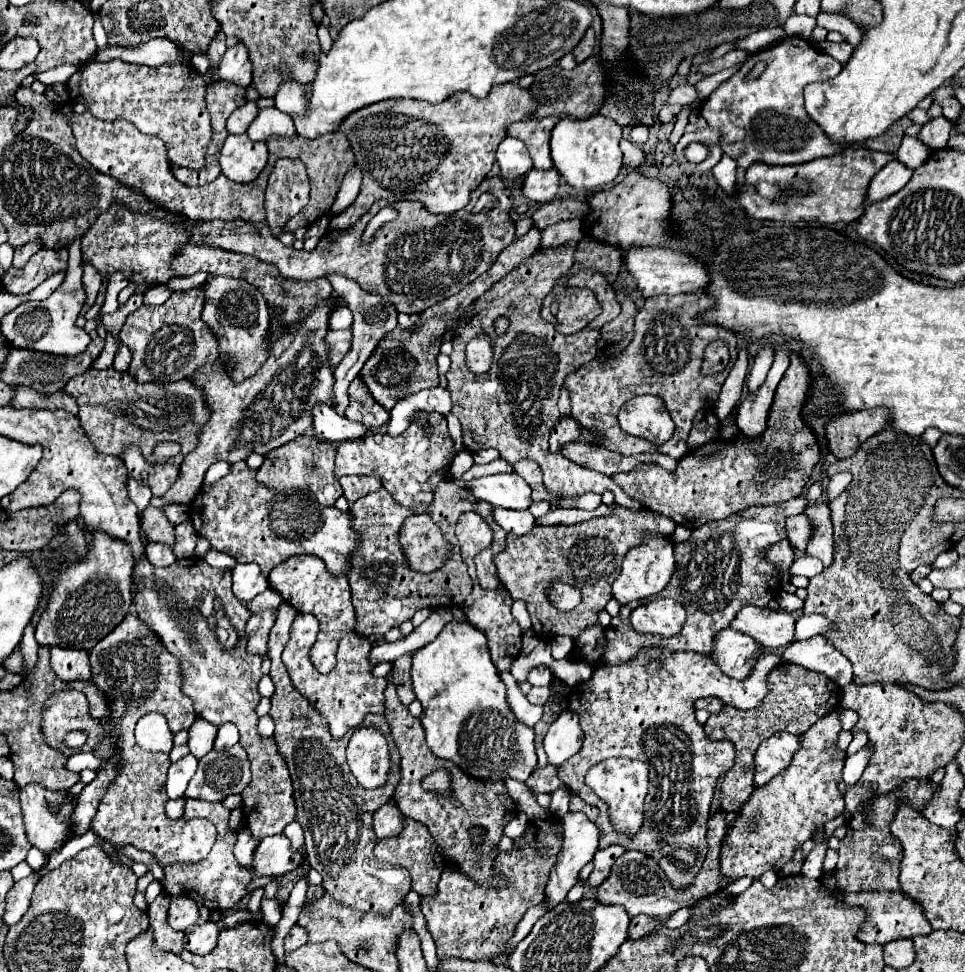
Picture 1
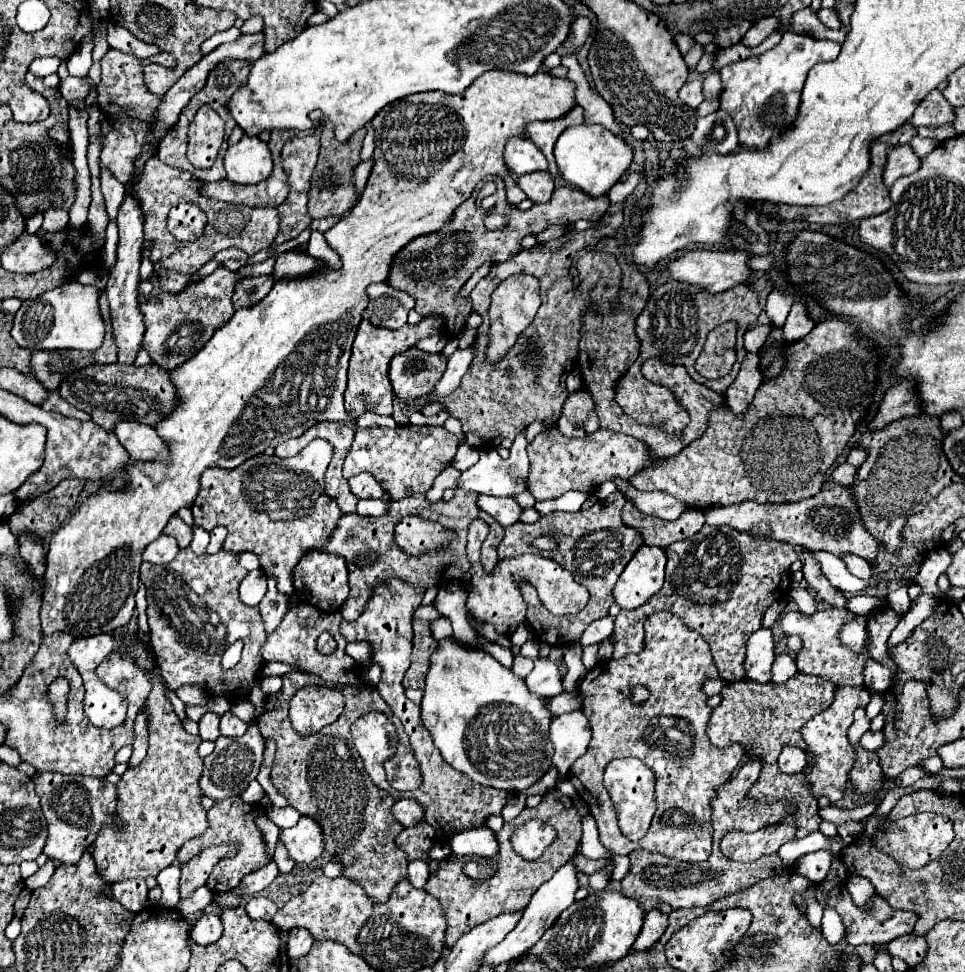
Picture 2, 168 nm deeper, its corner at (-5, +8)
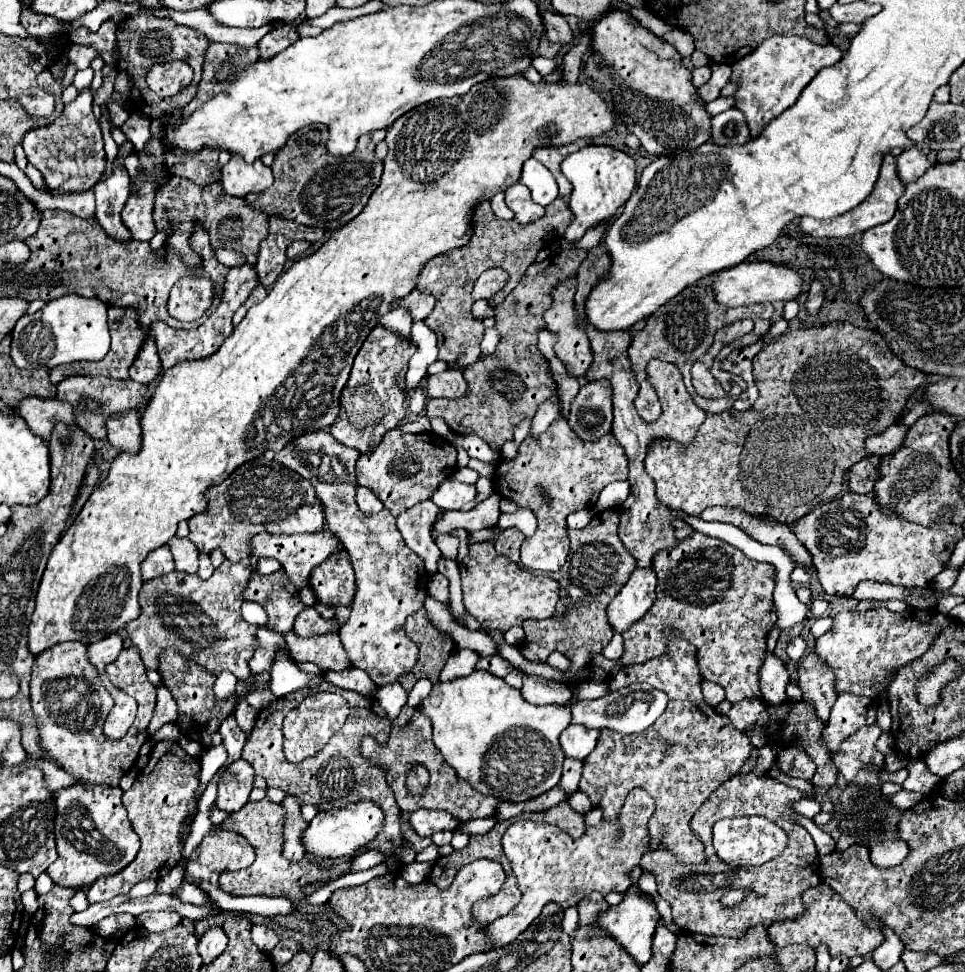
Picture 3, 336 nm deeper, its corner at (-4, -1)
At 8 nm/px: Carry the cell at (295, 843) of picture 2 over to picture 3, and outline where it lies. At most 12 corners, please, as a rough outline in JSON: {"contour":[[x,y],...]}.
{"contour":[[374,803],[318,813],[306,857],[348,857],[382,827]]}

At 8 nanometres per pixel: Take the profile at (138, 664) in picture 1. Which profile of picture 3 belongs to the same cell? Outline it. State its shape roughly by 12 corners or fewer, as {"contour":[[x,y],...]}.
{"contour":[[158,741],[122,797],[140,851],[88,887],[108,901],[178,865],[200,759]]}

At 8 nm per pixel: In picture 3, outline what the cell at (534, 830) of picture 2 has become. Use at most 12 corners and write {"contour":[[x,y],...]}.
{"contour":[[652,797],[576,841],[556,825],[512,823],[502,847],[522,901],[484,929],[512,943],[548,901],[626,891],[648,851]]}

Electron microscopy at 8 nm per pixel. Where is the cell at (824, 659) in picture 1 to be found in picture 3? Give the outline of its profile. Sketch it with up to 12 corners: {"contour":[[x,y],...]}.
{"contour":[[802,637],[788,641],[788,657],[794,653],[798,659],[806,651]]}

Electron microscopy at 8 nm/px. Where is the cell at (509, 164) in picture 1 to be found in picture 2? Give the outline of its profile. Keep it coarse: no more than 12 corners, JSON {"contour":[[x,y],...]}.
{"contour":[[529,138],[505,146],[511,174],[547,172],[543,152]]}

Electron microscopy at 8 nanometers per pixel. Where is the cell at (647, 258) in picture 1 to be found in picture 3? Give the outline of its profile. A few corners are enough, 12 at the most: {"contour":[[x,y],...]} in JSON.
{"contour":[[744,261],[716,273],[726,307],[788,301],[800,275],[784,265]]}

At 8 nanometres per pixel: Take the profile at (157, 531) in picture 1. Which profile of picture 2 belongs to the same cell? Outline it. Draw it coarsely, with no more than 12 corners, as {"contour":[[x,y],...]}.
{"contour":[[177,514],[169,520],[163,532],[187,548],[193,536]]}

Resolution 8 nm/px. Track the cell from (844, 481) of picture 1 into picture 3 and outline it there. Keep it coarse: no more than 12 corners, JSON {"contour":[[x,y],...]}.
{"contour":[[904,423],[890,425],[866,439],[868,457],[896,451],[904,441]]}

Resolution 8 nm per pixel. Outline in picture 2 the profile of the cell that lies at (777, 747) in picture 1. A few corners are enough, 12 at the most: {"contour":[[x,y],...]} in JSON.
{"contour":[[785,746],[777,760],[785,774],[801,772],[807,766],[805,752]]}

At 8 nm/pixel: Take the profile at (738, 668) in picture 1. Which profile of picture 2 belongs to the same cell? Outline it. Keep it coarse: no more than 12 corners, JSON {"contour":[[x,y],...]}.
{"contour":[[769,628],[747,642],[747,678],[767,684],[775,660]]}

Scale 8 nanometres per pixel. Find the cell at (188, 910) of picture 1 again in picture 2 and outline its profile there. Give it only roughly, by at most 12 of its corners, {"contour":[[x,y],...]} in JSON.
{"contour":[[237,842],[215,844],[181,866],[181,898],[203,886]]}

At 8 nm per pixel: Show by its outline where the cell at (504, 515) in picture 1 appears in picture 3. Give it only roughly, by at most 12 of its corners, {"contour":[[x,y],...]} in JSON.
{"contour":[[492,493],[470,511],[444,511],[438,533],[494,527],[500,495]]}

